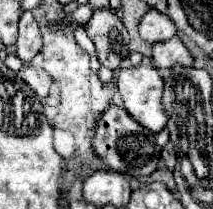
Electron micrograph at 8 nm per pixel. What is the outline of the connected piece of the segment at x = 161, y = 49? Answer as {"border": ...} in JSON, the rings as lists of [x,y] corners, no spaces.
{"border":[[[171,37],[167,41],[159,41],[153,45],[153,57],[151,63],[157,69],[163,67],[171,67],[173,63],[181,63],[181,65],[193,65],[193,57],[191,53],[185,49],[185,45],[181,43],[179,37]]]}

